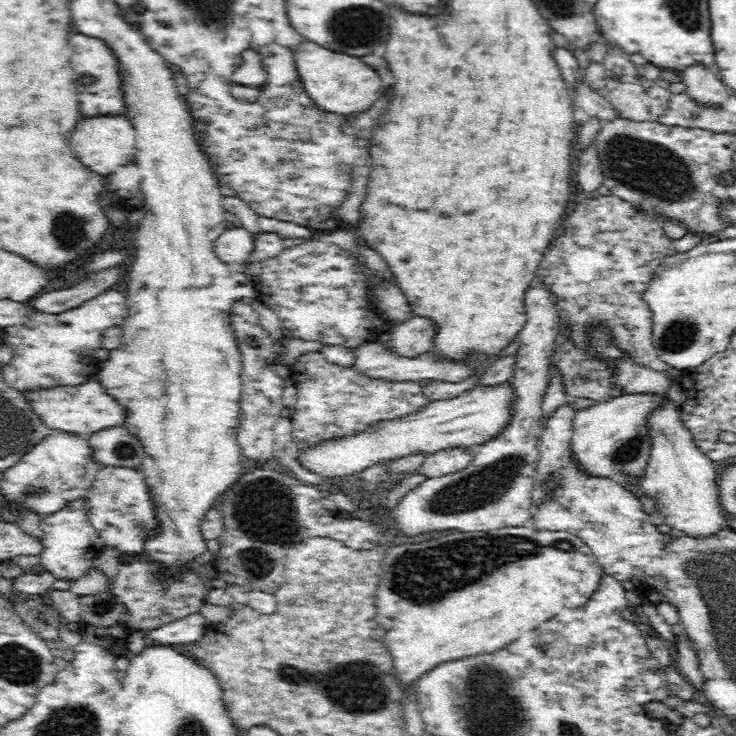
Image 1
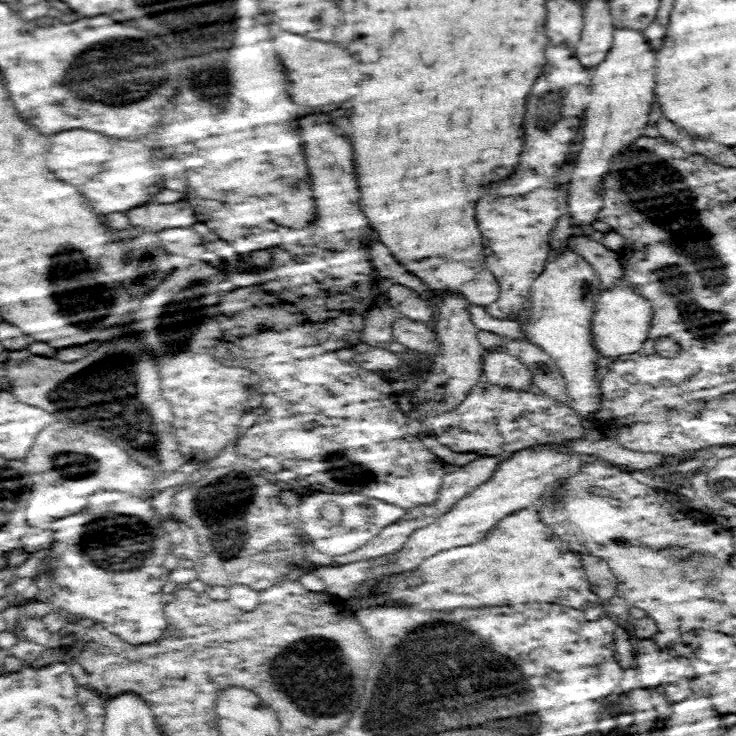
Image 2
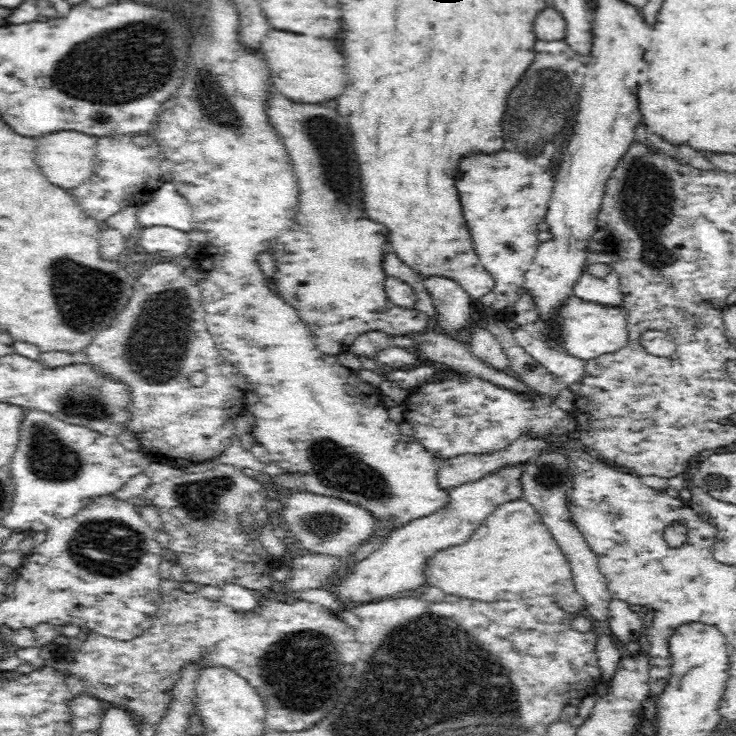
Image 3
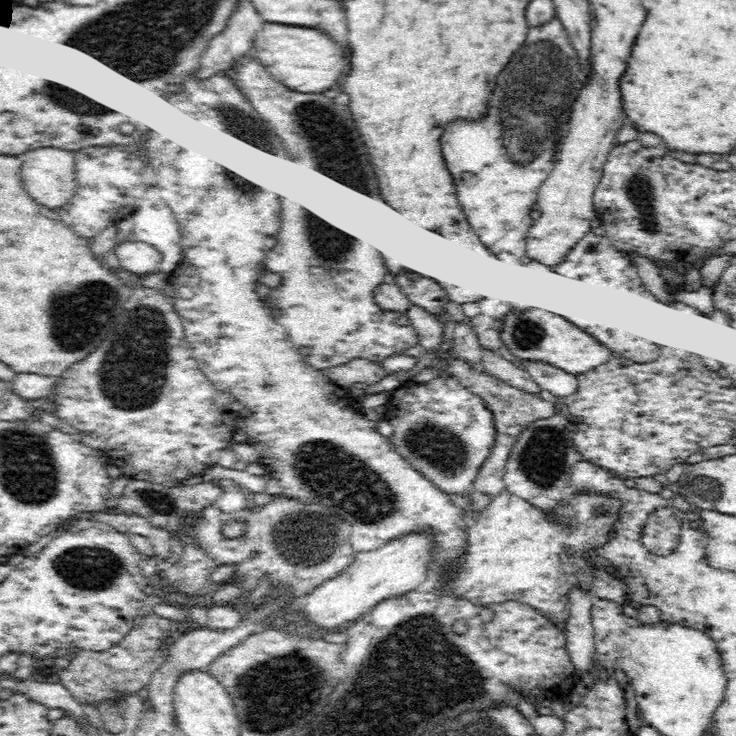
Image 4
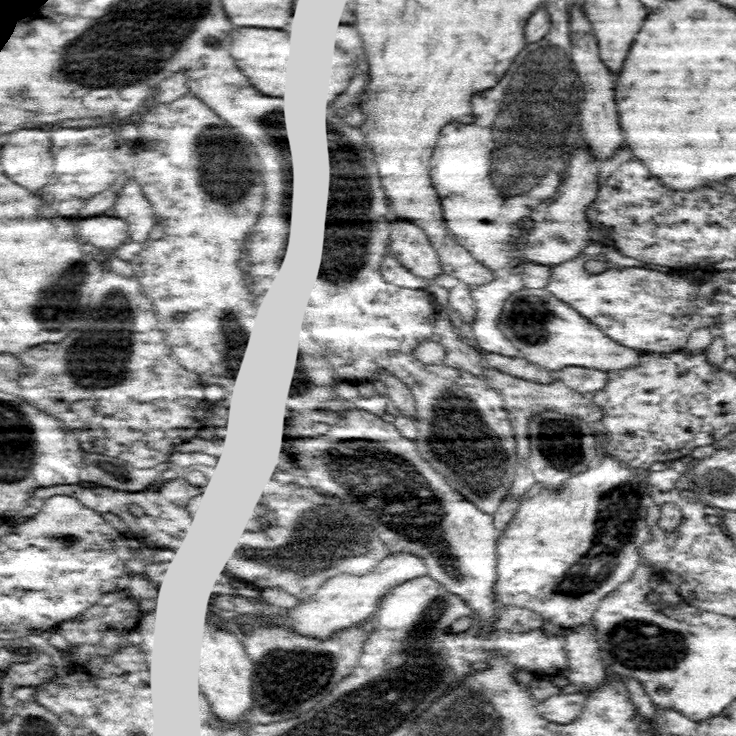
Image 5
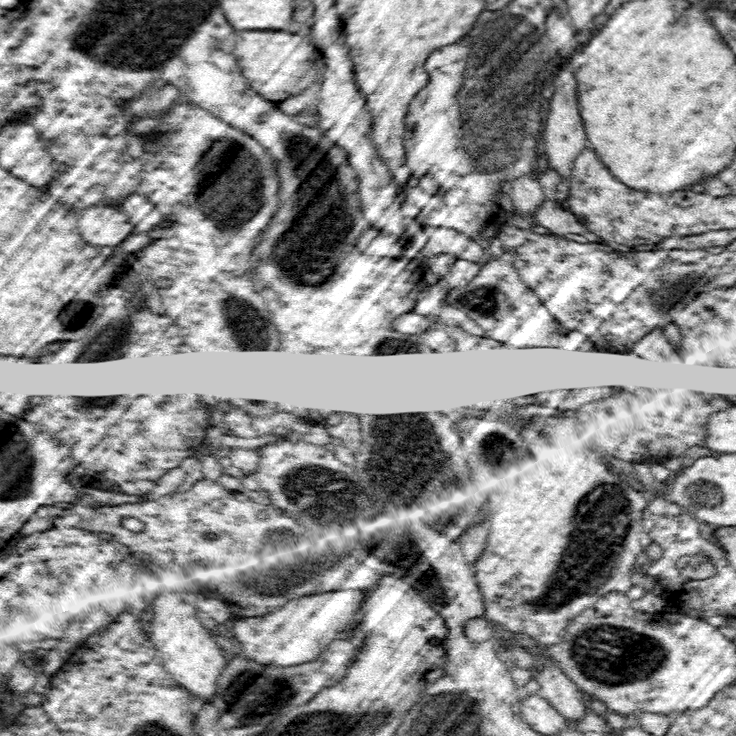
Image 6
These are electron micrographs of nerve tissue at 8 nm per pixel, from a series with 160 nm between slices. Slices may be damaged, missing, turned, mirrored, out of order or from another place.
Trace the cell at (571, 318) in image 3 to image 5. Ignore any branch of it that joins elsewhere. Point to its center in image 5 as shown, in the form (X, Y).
(547, 333)

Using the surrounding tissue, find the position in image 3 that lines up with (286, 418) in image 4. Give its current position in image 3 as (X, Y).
(290, 408)

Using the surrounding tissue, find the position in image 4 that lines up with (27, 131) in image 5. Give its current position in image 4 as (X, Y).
(32, 149)

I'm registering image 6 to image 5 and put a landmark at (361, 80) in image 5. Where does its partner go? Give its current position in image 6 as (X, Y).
(334, 75)

